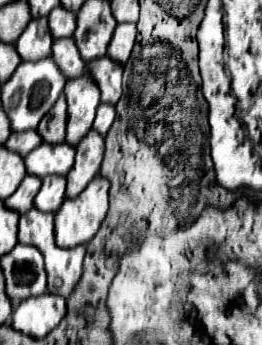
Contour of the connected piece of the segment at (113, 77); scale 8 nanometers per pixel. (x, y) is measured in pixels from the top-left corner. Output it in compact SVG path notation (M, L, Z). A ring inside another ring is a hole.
M109 56L95 58L95 62L89 64L89 74L97 82L101 90L101 102L117 104L121 96L121 74L123 74L123 64L111 60Z

